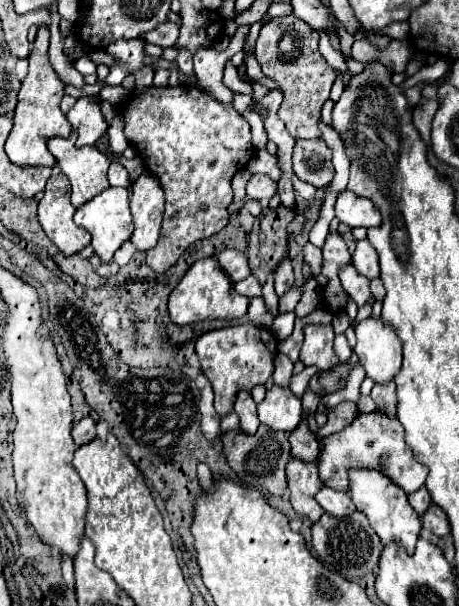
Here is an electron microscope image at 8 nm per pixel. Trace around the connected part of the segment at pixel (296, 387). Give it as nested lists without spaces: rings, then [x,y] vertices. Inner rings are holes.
[[[305,367],[305,369],[303,369],[303,373],[299,373],[299,375],[293,375],[289,385],[292,393],[301,398],[305,393],[305,389],[307,389],[307,383],[309,383],[309,379],[311,379],[315,373],[317,373],[317,369],[315,369],[315,367]]]

